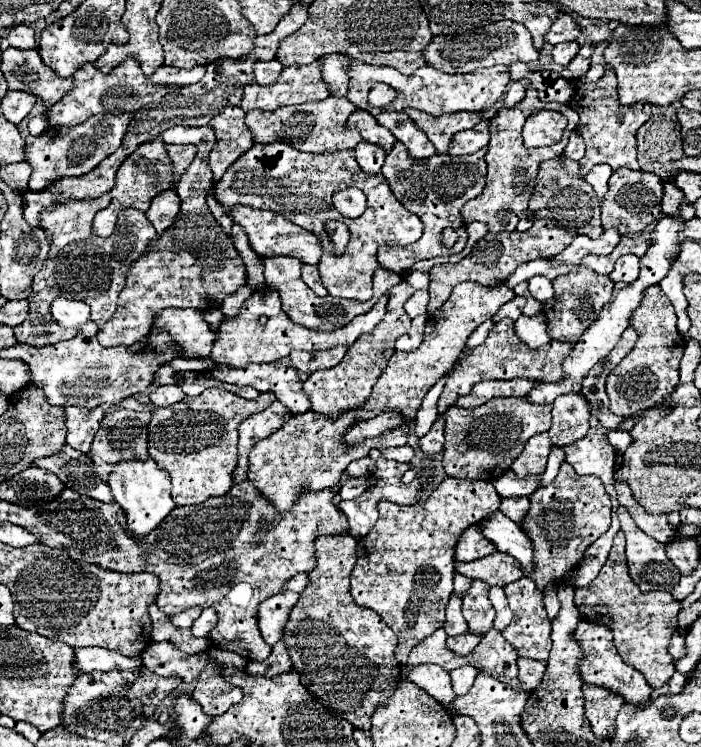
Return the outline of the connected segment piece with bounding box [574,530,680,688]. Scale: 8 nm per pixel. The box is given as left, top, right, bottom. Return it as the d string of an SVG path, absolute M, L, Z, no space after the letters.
M620 530L614 538L610 556L602 566L596 580L586 588L576 588L574 604L586 622L606 626L614 634L614 644L618 654L626 664L644 674L652 688L662 688L674 674L674 664L668 654L668 642L672 632L678 628L680 604L670 596L670 592L642 592L638 584L630 578L626 556L624 556L624 532Z

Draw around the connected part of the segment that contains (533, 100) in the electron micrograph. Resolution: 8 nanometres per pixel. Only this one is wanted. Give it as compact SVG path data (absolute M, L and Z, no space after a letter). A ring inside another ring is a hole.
M534 88L526 90L526 96L522 102L518 102L514 108L506 110L498 110L492 118L490 118L490 144L488 144L488 154L486 154L486 162L488 162L488 176L486 176L486 186L482 190L482 194L474 200L468 200L462 208L462 220L466 224L478 220L484 222L488 226L490 232L510 232L516 230L516 224L522 216L522 212L528 208L528 200L530 194L534 192L534 182L536 182L536 174L538 174L538 166L544 160L550 160L554 156L560 156L568 144L568 134L576 128L578 124L578 112L572 110L566 104L558 104L558 102L542 102L538 98L538 92ZM534 110L558 110L560 114L566 116L568 126L564 130L564 136L558 144L550 146L550 148L526 148L522 144L522 126L526 122L526 118L530 114L534 114Z

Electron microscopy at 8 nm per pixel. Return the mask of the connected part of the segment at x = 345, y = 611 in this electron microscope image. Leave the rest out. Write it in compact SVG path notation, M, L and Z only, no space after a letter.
M338 534L318 538L314 546L318 566L308 574L310 584L290 614L284 640L308 692L354 728L368 730L376 704L384 704L400 680L400 664L394 656L396 636L376 612L358 608L350 596L356 540Z

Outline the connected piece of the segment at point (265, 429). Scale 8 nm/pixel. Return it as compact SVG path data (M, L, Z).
M276 400L264 412L258 412L258 414L254 414L254 416L240 422L240 426L238 426L238 436L240 436L238 464L236 464L234 474L232 474L232 486L248 480L248 454L250 454L250 448L260 438L266 438L266 436L270 436L270 432L278 430L290 416L292 416L292 412Z

